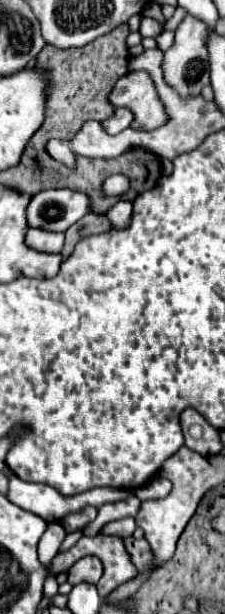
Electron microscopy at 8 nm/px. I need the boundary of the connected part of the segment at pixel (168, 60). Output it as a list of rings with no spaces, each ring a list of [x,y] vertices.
[[[185,17],[177,31],[175,43],[163,55],[163,75],[165,83],[175,89],[183,99],[195,97],[201,93],[205,85],[209,85],[209,63],[207,63],[207,49],[205,49],[205,25],[201,21],[193,21],[193,17]]]

